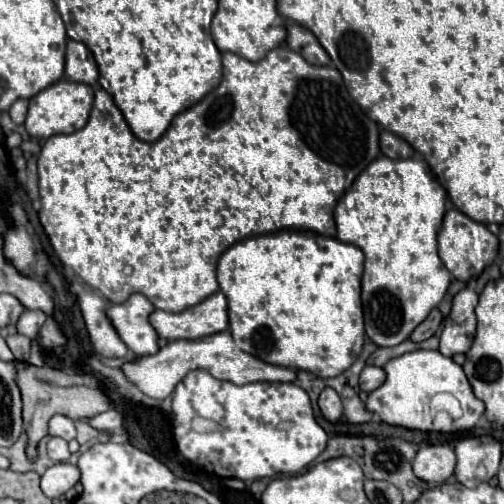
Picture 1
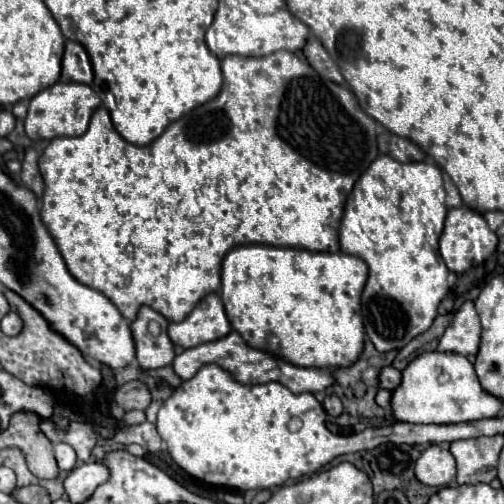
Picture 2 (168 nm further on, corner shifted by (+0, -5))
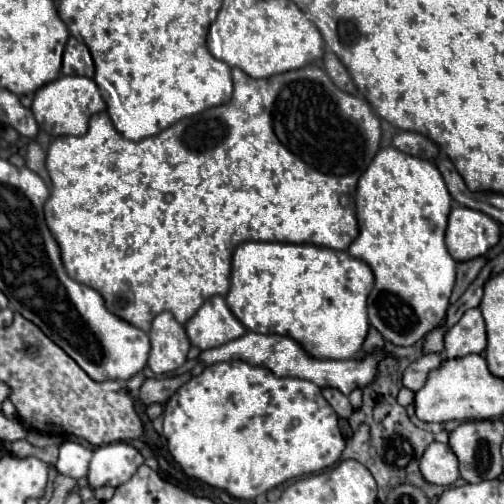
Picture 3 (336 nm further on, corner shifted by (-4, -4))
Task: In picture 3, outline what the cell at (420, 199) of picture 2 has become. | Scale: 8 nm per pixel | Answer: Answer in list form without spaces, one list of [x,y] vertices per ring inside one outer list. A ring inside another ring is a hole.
[[[393,146],[381,148],[365,174],[359,178],[355,192],[355,210],[359,222],[359,236],[351,242],[349,254],[363,260],[375,274],[375,286],[367,298],[369,322],[395,346],[411,346],[443,320],[449,296],[455,286],[457,262],[449,256],[445,246],[445,228],[451,210],[451,194],[443,182],[441,172],[429,160],[421,160],[399,152]]]

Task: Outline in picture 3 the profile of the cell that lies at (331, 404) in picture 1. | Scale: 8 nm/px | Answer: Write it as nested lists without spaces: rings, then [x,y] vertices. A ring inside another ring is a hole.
[[[325,388],[325,390],[323,390],[323,396],[325,396],[325,400],[331,404],[331,408],[333,408],[341,418],[349,418],[349,416],[351,416],[353,408],[351,408],[349,398],[347,398],[345,394],[341,394],[341,392],[335,390],[335,388]]]

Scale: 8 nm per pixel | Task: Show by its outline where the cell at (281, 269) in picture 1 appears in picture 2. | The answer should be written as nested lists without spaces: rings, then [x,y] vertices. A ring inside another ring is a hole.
[[[241,245],[231,249],[223,259],[221,301],[235,331],[261,351],[271,351],[281,359],[291,359],[299,367],[349,367],[353,365],[365,341],[361,319],[361,291],[367,281],[363,259],[347,253],[315,253],[295,247]]]

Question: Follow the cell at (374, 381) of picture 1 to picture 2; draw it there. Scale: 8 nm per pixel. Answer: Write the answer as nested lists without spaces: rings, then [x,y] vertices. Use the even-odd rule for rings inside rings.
[[[385,367],[379,375],[381,379],[381,389],[397,389],[401,385],[401,371],[395,367]]]

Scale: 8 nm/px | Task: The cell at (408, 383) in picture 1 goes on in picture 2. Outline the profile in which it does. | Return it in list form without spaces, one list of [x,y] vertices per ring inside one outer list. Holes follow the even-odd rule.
[[[423,353],[407,365],[401,385],[393,391],[393,415],[407,423],[461,423],[497,417],[503,401],[483,391],[473,363],[459,353]]]

